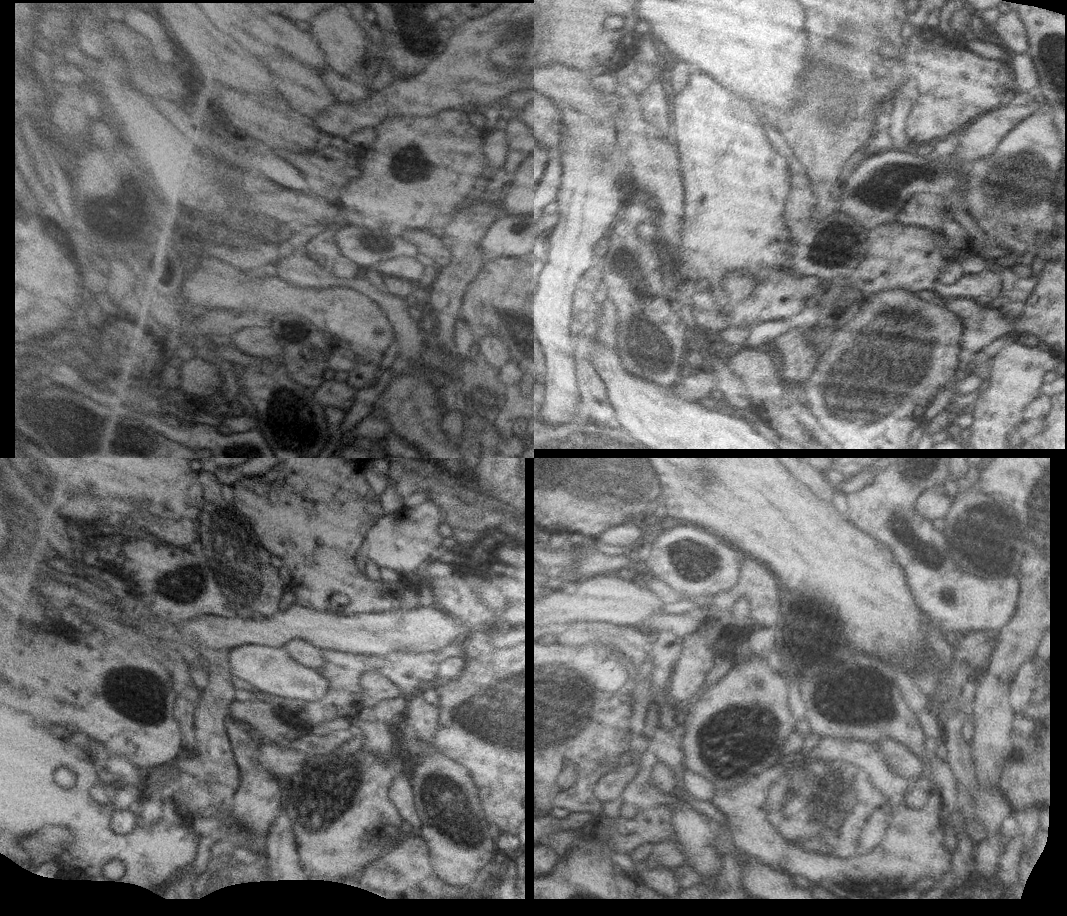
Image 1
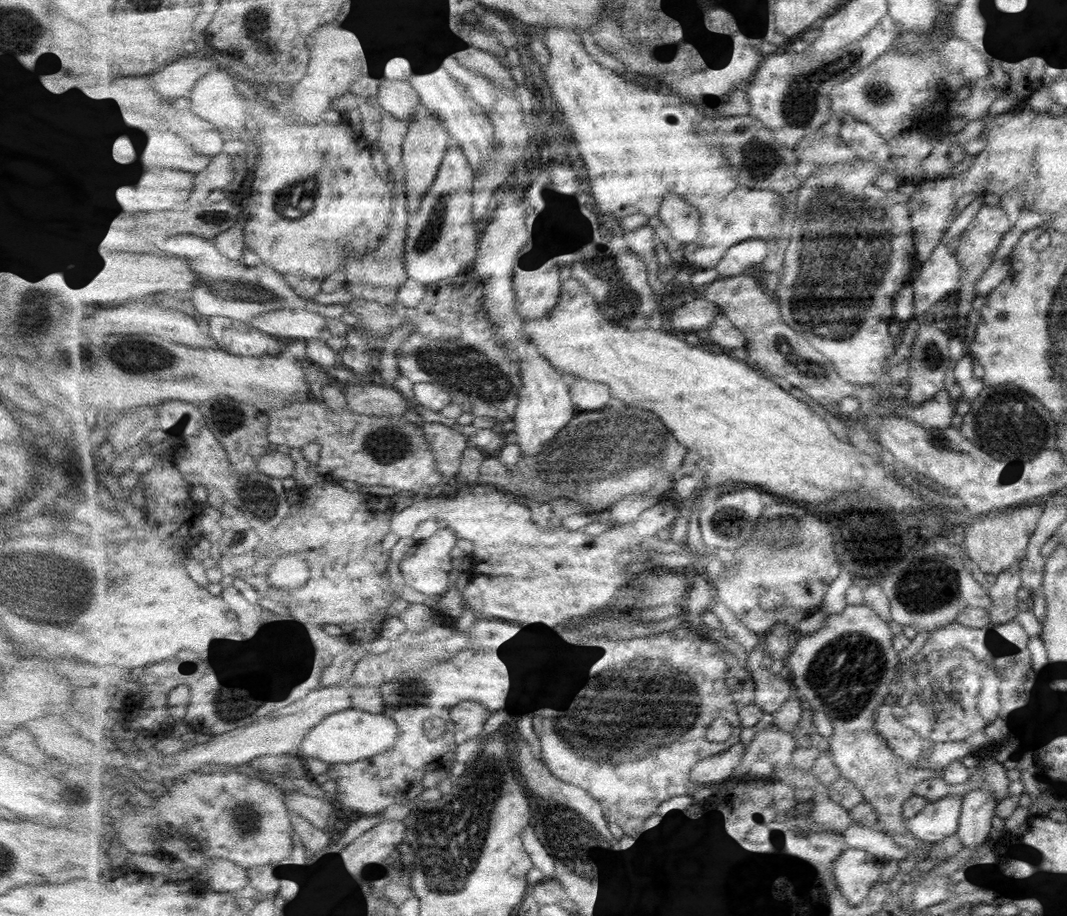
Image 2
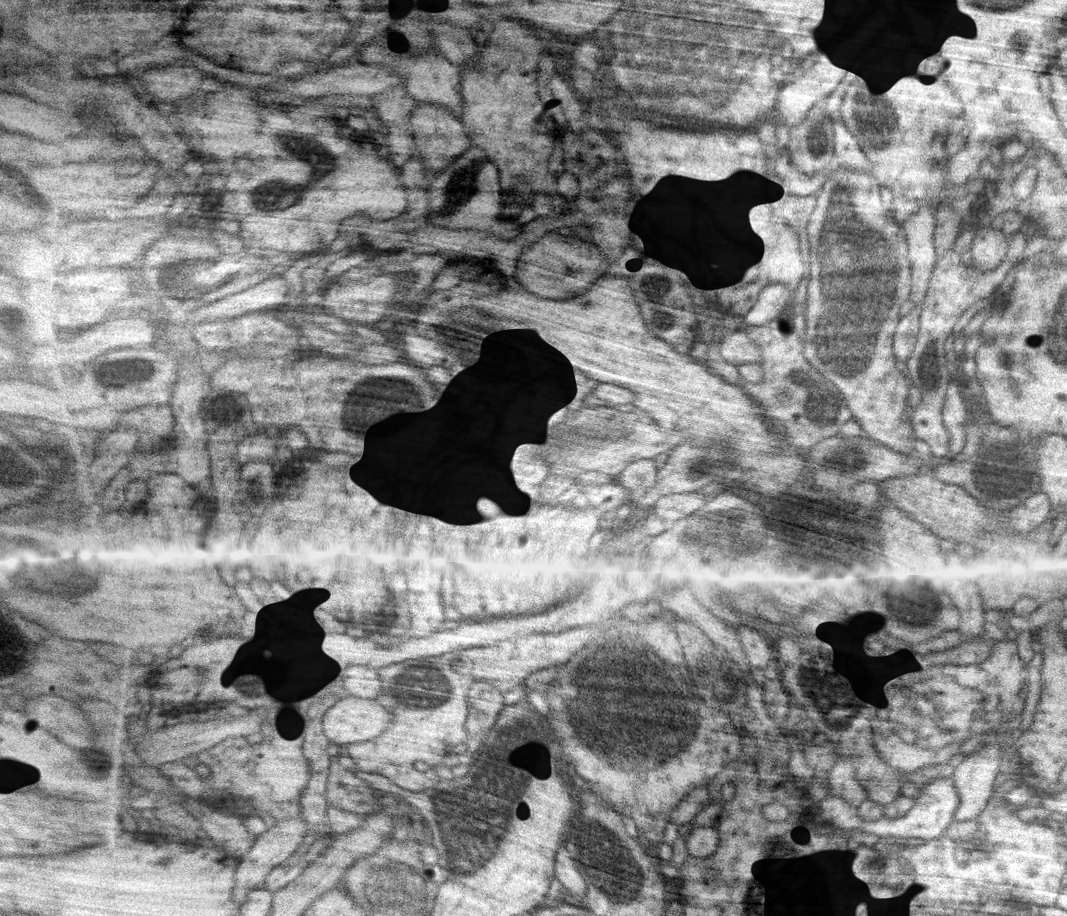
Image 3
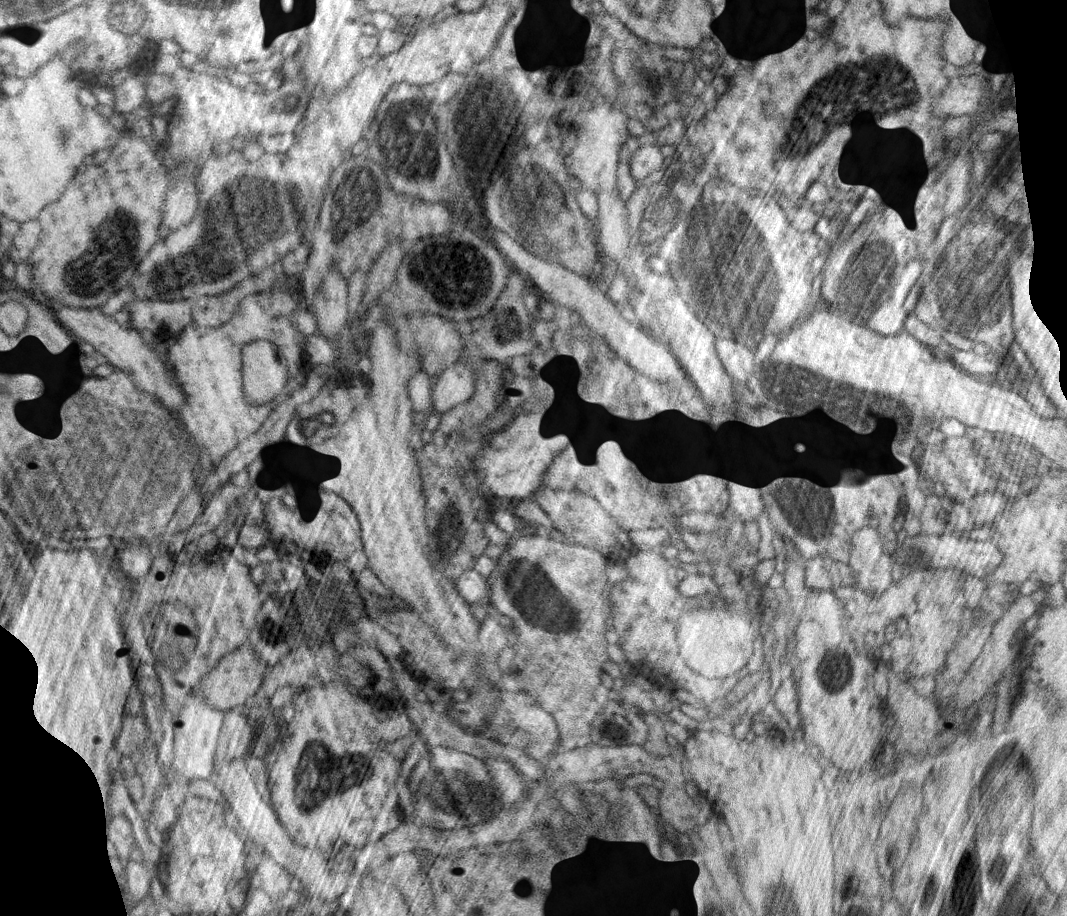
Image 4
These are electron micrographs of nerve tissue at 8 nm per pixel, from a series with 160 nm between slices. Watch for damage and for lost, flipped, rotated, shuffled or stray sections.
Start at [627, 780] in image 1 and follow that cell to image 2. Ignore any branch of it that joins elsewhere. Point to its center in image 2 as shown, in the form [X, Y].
[717, 769]

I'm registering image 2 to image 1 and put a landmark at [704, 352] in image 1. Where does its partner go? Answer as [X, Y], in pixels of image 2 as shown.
[670, 290]

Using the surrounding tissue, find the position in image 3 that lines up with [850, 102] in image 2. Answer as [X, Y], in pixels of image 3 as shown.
[852, 125]

